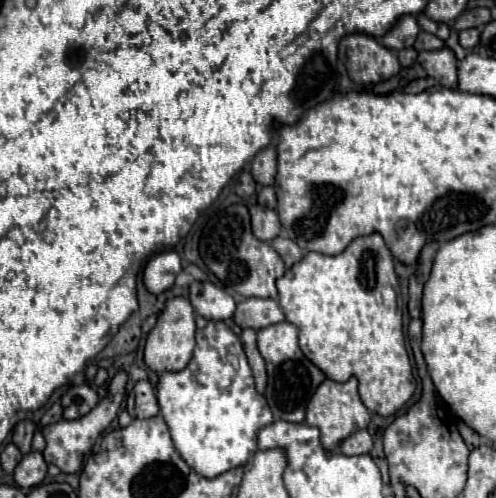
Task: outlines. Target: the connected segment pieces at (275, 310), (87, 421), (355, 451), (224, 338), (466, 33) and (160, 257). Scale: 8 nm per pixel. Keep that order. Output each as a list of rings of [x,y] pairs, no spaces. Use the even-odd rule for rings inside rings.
[[[248,298],[236,306],[232,320],[240,328],[260,330],[270,324],[284,322],[284,312],[280,304],[272,298]]]
[[[118,372],[110,384],[108,384],[108,394],[106,398],[102,398],[96,408],[92,408],[86,416],[80,416],[78,420],[60,420],[56,424],[50,424],[42,430],[44,438],[46,438],[46,448],[44,448],[44,460],[48,464],[58,466],[62,472],[78,472],[82,468],[82,460],[86,456],[86,452],[92,450],[94,442],[98,440],[98,436],[110,426],[110,422],[116,418],[118,408],[126,396],[126,384],[128,384],[128,374],[126,372]]]
[[[358,430],[352,436],[348,436],[340,444],[340,452],[346,456],[358,456],[358,454],[368,454],[374,448],[374,442],[368,434],[368,430]]]
[[[208,322],[206,328],[196,332],[196,350],[188,366],[180,372],[162,372],[160,380],[156,384],[156,398],[160,404],[160,416],[166,420],[174,446],[182,454],[182,458],[202,476],[214,478],[230,468],[244,466],[250,462],[250,456],[256,446],[258,430],[270,424],[272,412],[266,404],[264,396],[260,396],[254,388],[252,370],[248,366],[244,348],[240,338],[228,328],[226,322]]]
[[[470,28],[470,30],[462,30],[460,32],[460,46],[462,48],[474,48],[480,40],[480,30],[478,28]]]
[[[170,250],[156,254],[154,258],[148,260],[144,268],[144,286],[152,294],[162,294],[174,284],[174,278],[180,270],[182,270],[180,256],[176,252]]]

